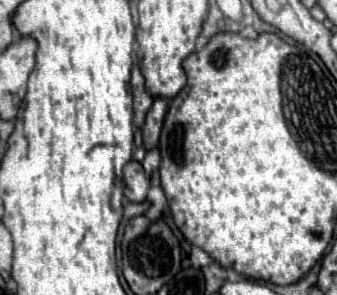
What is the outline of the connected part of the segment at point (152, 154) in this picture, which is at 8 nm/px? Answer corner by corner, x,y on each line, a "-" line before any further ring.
158,149
148,151
146,153
146,159
142,161
142,165
144,165
144,171
152,177
158,171
158,165
160,165
160,153
158,153

